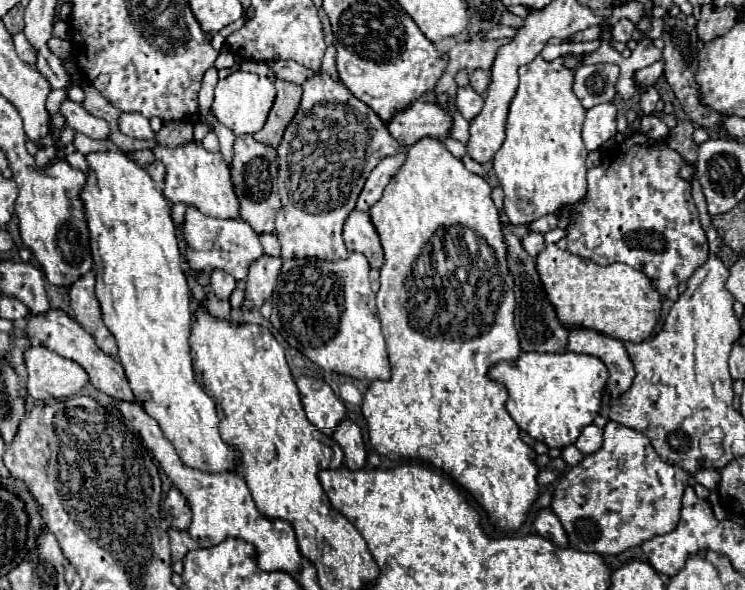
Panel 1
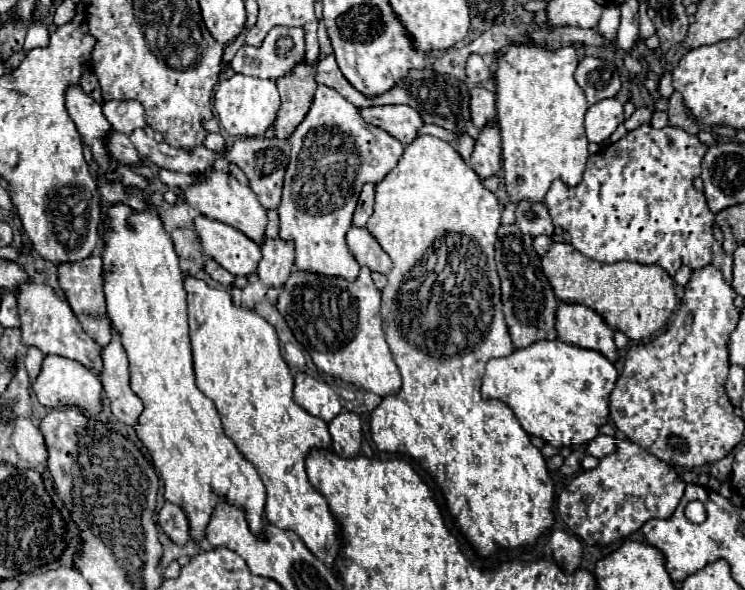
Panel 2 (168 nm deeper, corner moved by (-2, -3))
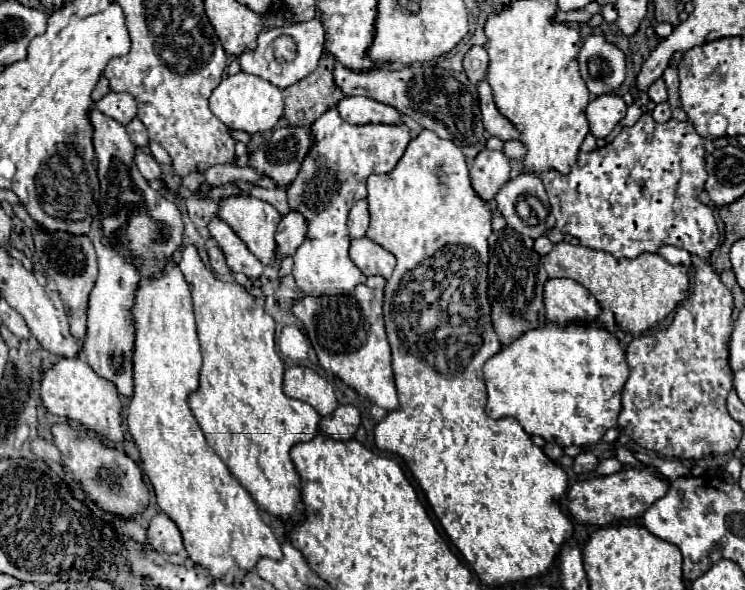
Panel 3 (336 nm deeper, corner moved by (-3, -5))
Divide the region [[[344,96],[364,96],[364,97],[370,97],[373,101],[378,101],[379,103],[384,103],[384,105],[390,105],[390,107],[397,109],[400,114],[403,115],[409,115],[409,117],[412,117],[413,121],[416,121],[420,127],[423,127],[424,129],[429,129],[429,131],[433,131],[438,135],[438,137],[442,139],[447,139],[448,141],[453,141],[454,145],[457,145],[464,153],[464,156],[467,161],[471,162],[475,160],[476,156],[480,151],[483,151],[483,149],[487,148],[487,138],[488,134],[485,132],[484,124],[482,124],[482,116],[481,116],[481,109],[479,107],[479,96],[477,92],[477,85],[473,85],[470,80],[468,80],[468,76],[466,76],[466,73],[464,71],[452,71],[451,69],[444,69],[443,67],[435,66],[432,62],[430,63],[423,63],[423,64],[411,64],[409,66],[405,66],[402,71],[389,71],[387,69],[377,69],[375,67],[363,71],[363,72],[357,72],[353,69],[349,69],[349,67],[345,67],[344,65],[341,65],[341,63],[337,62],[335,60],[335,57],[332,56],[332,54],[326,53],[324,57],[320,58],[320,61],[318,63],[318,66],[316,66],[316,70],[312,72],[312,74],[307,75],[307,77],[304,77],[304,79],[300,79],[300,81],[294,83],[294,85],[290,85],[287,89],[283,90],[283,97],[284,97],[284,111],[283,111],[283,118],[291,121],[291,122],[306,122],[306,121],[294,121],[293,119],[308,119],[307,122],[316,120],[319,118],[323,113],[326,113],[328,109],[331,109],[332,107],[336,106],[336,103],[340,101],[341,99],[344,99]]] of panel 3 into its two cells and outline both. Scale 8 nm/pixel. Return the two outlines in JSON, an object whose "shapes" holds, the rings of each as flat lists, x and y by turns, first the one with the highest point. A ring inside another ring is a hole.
{"shapes":[[[326,53,312,74,283,90,283,118,291,122,306,122,293,119,308,119,310,122,344,99,345,93,341,92,333,77,335,62,335,57]],[[336,61,333,77,345,96,370,97,373,101,390,105,400,114,409,115,420,127,433,131,442,139,453,141,469,162,487,148,488,134,482,124,477,85,468,80,464,71,444,69,430,62,411,64,402,71,373,67,357,72]]]}

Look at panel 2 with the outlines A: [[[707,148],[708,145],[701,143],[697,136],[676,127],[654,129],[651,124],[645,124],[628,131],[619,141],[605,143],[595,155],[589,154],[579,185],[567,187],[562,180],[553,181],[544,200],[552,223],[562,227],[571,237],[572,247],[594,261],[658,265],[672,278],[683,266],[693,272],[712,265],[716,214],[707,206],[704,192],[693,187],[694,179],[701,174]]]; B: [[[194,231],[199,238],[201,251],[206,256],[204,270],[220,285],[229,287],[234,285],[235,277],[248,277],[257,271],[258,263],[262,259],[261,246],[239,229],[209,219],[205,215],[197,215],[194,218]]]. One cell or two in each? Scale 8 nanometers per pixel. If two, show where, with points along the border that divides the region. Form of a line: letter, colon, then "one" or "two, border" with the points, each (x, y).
A: one
B: two, border (206, 258), (212, 258), (235, 276)

